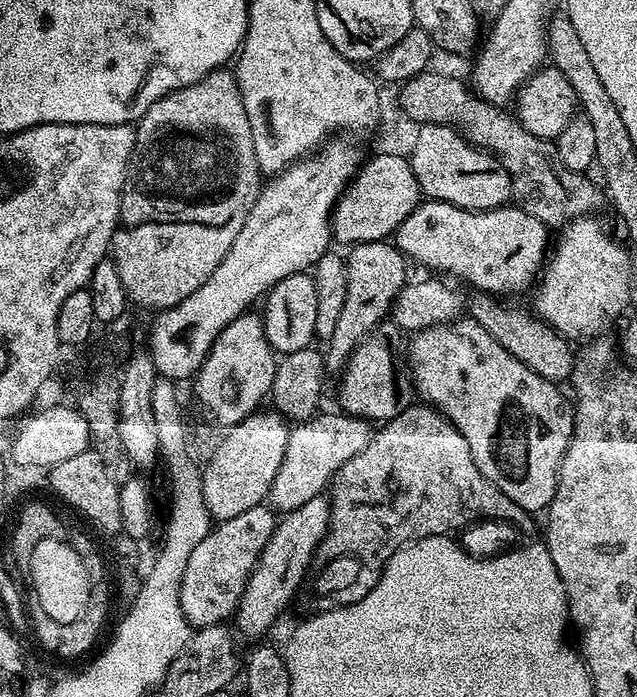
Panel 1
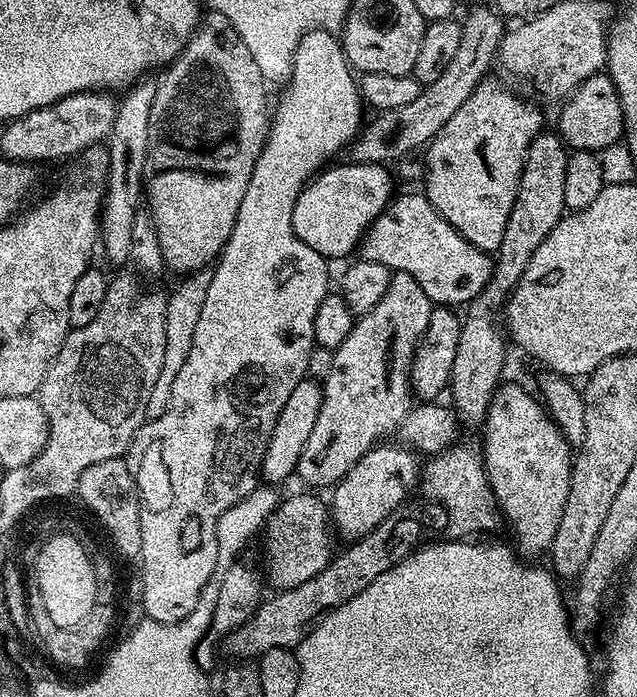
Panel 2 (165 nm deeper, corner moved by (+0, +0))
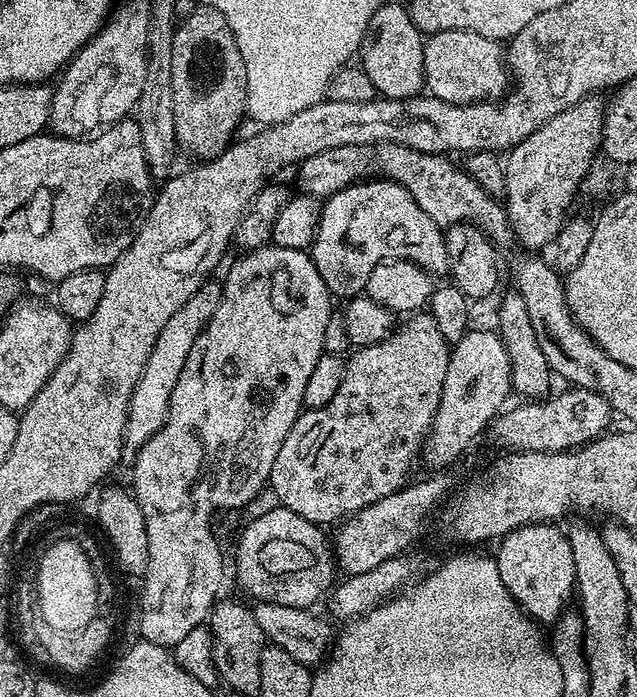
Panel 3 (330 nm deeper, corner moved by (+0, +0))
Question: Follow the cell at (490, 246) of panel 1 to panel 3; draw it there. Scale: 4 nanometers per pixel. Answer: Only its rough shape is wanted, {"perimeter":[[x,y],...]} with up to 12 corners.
{"perimeter":[[393,180],[323,201],[310,255],[333,297],[383,260],[448,272],[444,232]]}

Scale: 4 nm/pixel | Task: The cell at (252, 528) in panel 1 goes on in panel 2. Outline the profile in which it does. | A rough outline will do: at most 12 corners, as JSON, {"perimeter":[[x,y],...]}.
{"perimeter":[[281,499],[263,529],[267,583],[302,586],[332,561],[329,505]]}

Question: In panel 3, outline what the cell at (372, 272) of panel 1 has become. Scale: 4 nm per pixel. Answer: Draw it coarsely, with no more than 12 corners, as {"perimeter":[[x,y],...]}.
{"perimeter":[[431,311],[347,357],[270,470],[335,525],[409,483],[450,345]]}

